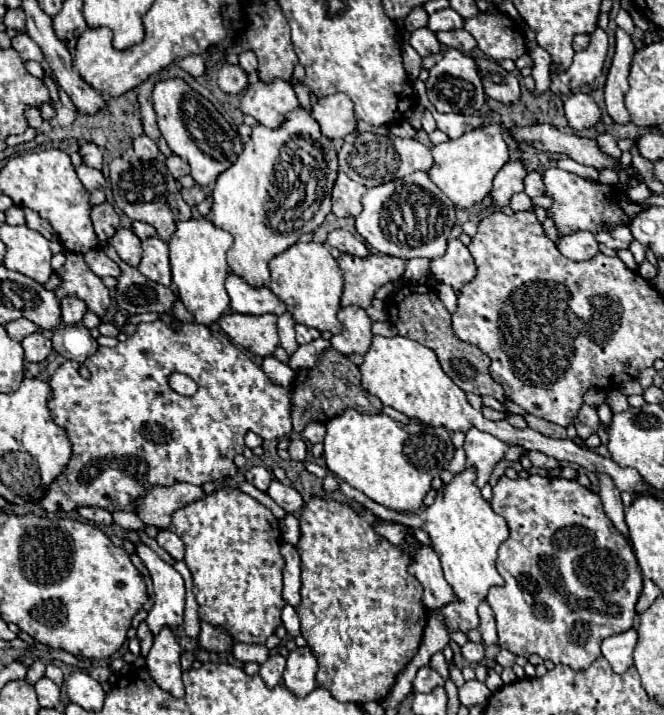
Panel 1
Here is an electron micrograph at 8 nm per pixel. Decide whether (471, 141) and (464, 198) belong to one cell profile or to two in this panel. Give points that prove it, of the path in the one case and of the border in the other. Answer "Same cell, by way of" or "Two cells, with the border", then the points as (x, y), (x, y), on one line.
Same cell, by way of (467, 156)

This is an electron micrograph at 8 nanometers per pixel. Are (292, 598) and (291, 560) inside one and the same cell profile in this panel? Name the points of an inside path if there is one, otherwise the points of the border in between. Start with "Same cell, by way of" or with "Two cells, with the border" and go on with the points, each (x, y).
Same cell, by way of (290, 596), (295, 577)

